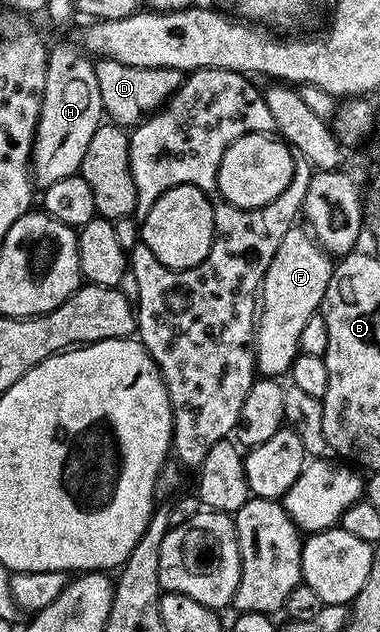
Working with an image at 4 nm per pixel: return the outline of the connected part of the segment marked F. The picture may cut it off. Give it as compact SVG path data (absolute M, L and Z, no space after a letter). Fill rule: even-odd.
M295 226L284 234L284 242L276 250L260 285L260 311L256 316L254 362L266 378L289 373L294 359L300 355L300 333L308 318L319 315L324 290L334 273L331 257L305 227Z

